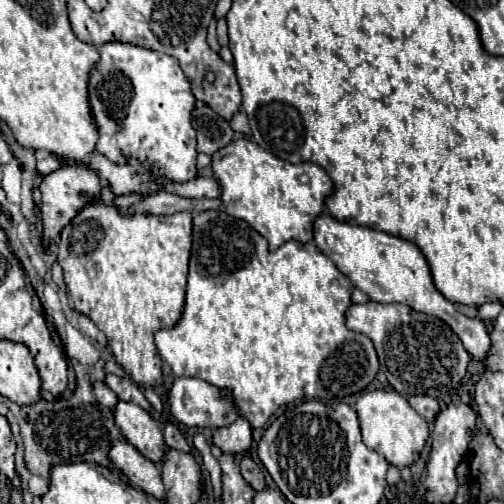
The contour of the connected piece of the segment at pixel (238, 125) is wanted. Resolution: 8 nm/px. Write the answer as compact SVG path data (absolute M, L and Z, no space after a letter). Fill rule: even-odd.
M242 112L234 114L234 118L230 120L230 126L234 132L240 132L240 134L250 134L250 126L248 126L248 120Z

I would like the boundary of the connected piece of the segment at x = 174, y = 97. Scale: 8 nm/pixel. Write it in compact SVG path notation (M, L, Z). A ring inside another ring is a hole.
M108 42L108 44L102 44L98 48L98 52L100 52L100 60L98 60L98 64L92 66L90 78L88 78L88 102L90 102L90 108L92 108L94 124L96 124L98 134L100 134L98 144L96 144L96 152L106 156L114 164L120 164L120 166L128 164L132 160L138 160L154 176L168 178L168 180L174 180L174 182L188 182L188 180L196 178L196 156L198 156L198 150L196 150L196 132L192 128L192 112L196 108L196 98L192 94L190 80L182 72L178 60L168 56L168 54L162 54L162 52L156 52L156 50L148 50L148 48L142 48L142 46L136 46L136 44L128 44L128 42Z

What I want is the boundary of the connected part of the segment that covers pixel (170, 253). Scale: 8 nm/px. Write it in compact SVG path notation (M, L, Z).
M92 202L82 208L76 218L62 230L58 244L58 264L64 270L64 282L68 288L68 298L72 300L72 308L84 310L90 320L96 322L96 326L106 334L116 362L138 386L154 386L162 382L162 358L154 344L154 332L174 326L182 314L190 248L190 212L178 212L174 216L120 214L114 204Z

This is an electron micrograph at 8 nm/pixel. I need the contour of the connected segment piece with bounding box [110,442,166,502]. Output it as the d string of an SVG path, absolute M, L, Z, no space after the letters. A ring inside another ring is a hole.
M114 442L110 448L110 460L128 476L132 486L142 488L146 494L162 502L166 500L166 488L162 488L160 468L148 458L144 458L132 444Z

